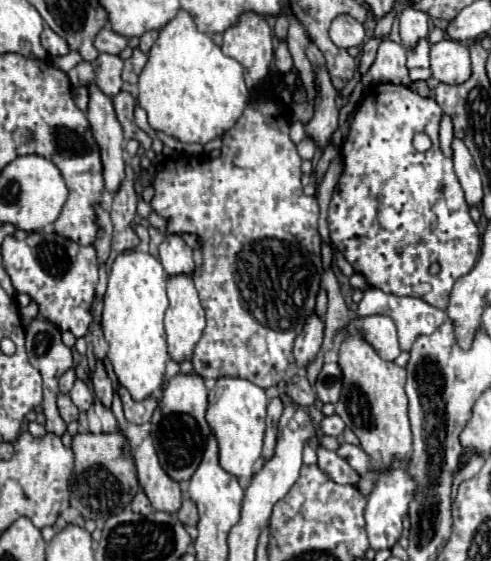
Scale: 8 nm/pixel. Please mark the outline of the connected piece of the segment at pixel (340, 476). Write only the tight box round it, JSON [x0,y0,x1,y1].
[318,447,360,485]

